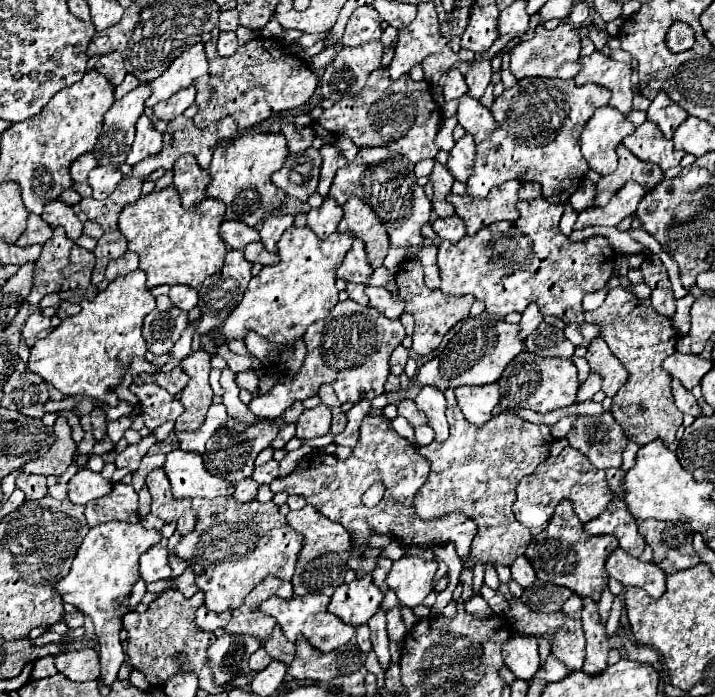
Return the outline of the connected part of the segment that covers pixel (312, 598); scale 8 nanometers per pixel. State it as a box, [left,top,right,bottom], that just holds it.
[261,594,355,652]

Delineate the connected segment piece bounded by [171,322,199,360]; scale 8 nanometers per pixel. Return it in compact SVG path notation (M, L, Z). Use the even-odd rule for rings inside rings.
M199 322L191 324L191 326L183 332L181 340L175 342L175 346L173 346L173 350L171 350L171 358L173 358L173 360L183 360L183 358L187 356L187 352L191 352L191 338L193 338L193 332L195 332L197 324L199 324Z

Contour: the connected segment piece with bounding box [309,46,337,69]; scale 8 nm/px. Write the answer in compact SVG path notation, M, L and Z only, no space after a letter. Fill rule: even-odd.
M330 46L329 48L324 49L319 54L311 57L310 65L314 69L320 69L328 66L333 61L335 54L337 53L336 46Z

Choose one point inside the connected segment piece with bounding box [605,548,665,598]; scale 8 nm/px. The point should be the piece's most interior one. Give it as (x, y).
(629, 571)

